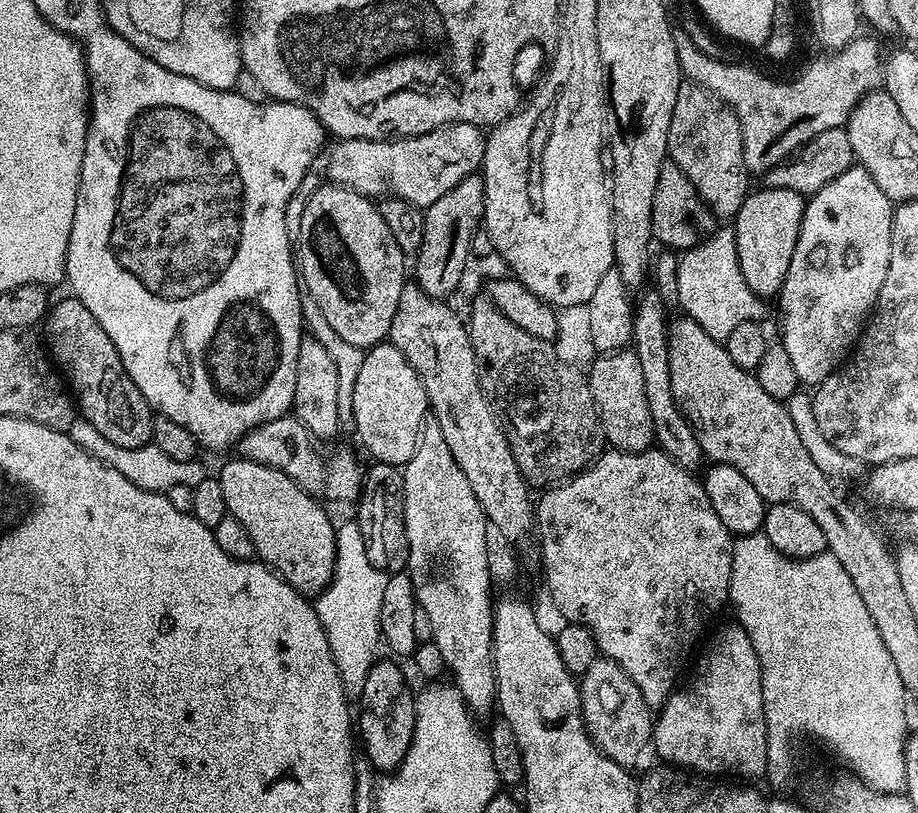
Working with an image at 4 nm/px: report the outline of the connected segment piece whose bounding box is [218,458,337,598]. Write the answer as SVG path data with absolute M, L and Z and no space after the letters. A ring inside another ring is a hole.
M231 459L221 466L218 479L226 497L228 515L246 526L256 556L303 596L315 598L325 592L336 565L337 530L323 508L325 505L317 497L303 492L294 478L282 474L282 470L249 460Z

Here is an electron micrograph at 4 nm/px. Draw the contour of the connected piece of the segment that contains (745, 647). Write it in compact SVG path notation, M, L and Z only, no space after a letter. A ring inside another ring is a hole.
M739 626L724 628L708 644L708 652L700 656L700 661L696 664L696 673L692 676L692 681L688 685L677 687L676 691L669 696L663 708L659 709L658 715L654 720L652 730L651 747L656 748L656 752L661 756L663 763L668 766L675 766L685 770L691 770L697 774L703 774L709 778L740 778L745 776L745 781L752 782L755 776L763 777L768 771L766 762L766 750L768 749L768 731L766 730L766 718L764 717L764 703L762 702L762 670L758 662L758 654L754 654L754 646L746 634L746 630Z

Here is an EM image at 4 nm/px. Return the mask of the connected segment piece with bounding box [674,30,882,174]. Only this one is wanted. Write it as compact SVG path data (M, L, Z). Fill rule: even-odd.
M682 30L674 31L674 50L678 50L680 71L691 83L701 84L707 92L712 92L724 103L731 106L742 126L742 146L744 161L749 173L763 174L778 166L783 160L789 159L800 151L822 130L834 130L847 125L848 116L859 100L870 91L879 89L882 84L882 52L872 40L857 38L851 40L845 48L837 48L825 60L816 60L797 80L789 84L779 84L744 64L727 64L724 60L715 60L708 52L703 52Z

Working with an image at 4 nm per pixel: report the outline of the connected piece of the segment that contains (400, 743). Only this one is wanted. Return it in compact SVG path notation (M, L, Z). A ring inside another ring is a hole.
M377 659L370 674L366 674L366 686L362 686L358 701L358 736L364 739L363 755L368 757L373 769L384 774L395 770L402 758L406 758L406 750L410 750L410 742L414 738L416 721L414 688L408 685L403 670L396 665L399 663L395 659L387 659Z

